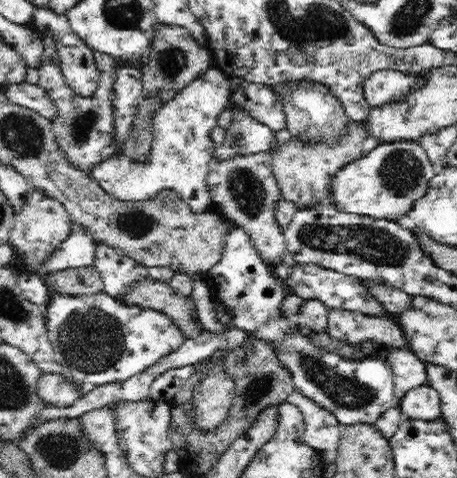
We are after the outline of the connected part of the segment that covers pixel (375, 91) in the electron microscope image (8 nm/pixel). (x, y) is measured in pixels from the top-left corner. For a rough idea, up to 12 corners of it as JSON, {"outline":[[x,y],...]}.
{"outline":[[396,70],[372,73],[364,83],[374,107],[400,102],[422,78]]}

